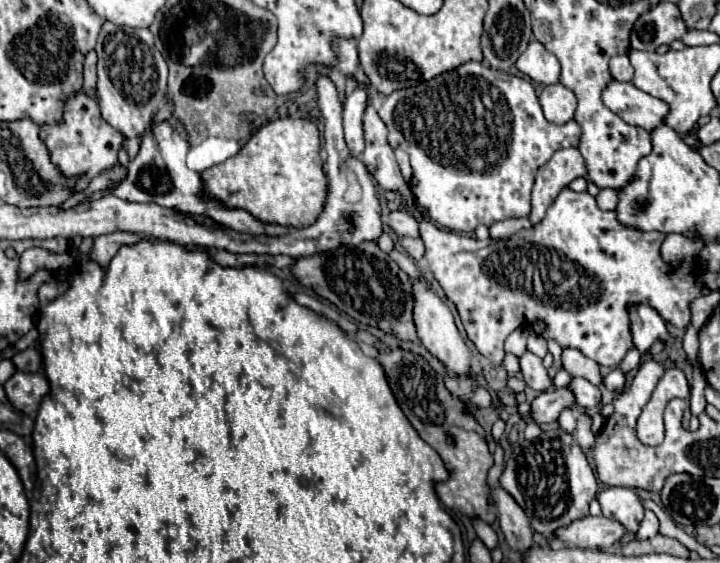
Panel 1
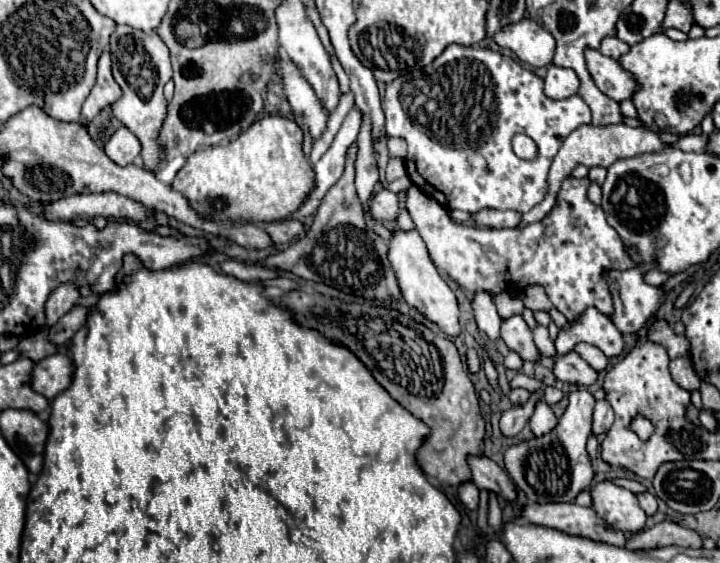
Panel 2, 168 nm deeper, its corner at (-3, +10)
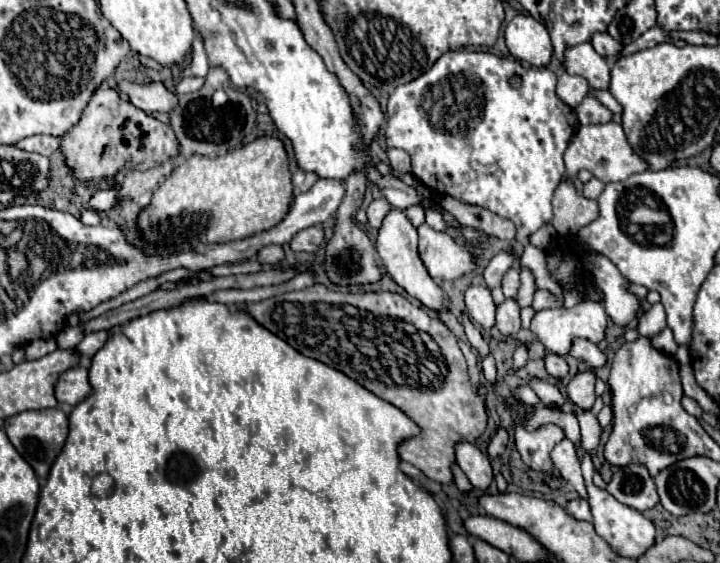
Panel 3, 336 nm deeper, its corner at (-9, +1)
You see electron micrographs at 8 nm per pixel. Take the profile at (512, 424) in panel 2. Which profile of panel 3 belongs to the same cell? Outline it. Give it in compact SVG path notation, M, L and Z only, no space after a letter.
M499 428L495 432L495 436L489 440L489 446L487 446L487 454L489 458L495 458L495 456L501 456L505 452L505 446L507 446L507 440L509 440L509 434L505 428Z

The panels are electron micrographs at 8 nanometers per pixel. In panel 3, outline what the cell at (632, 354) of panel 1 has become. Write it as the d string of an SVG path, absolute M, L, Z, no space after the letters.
M583 300L573 308L559 308L559 310L539 310L535 312L533 320L531 320L531 332L547 346L549 352L555 352L559 356L567 354L567 350L571 348L571 338L587 338L591 342L599 342L605 336L605 326L607 326L607 314L605 308L599 302L593 300Z

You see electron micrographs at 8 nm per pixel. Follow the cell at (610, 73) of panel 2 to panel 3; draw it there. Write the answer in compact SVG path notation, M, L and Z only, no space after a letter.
M589 42L567 48L563 68L569 74L587 78L591 88L609 88L609 64L593 50Z

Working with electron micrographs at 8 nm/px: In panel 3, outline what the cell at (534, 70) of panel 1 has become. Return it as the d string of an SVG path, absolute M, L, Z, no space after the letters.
M519 14L505 28L505 42L509 52L531 66L543 68L549 64L553 46L545 26L533 16Z

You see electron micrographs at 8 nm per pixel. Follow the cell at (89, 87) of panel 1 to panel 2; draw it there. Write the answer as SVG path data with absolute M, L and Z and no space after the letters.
M105 51L99 57L99 63L97 63L97 81L95 81L95 85L93 85L93 89L91 89L85 105L83 105L81 123L83 125L91 123L97 113L101 113L105 107L109 107L119 97L121 97L121 89L113 81L113 75L111 75L111 57Z

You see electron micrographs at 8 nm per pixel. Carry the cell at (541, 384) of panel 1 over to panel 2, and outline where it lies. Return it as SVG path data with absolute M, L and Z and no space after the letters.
M515 315L515 317L501 323L501 339L523 361L531 361L531 363L541 361L541 353L533 341L533 333L521 315Z

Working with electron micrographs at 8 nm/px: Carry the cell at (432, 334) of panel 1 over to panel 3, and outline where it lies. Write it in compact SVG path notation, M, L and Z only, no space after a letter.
M391 208L387 212L387 216L383 218L383 224L379 228L377 240L375 240L375 248L377 254L385 266L385 272L399 284L403 286L411 296L415 296L423 306L431 308L431 310L441 310L445 308L445 296L443 290L433 282L433 278L427 274L419 252L417 252L417 228L409 222L409 218L405 216L405 210L399 208Z

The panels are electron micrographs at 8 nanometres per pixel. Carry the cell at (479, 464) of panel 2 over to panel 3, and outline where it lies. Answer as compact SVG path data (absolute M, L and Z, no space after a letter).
M469 442L455 444L455 458L459 468L467 474L469 482L479 490L487 490L487 486L493 482L493 470L491 470L489 458Z

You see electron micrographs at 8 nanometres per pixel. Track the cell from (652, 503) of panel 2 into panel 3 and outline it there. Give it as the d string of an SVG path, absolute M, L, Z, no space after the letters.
M627 464L615 468L607 482L607 492L621 504L627 504L639 512L653 508L659 502L655 482L643 464Z

